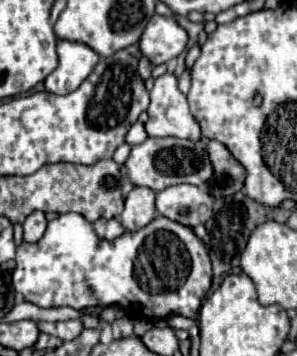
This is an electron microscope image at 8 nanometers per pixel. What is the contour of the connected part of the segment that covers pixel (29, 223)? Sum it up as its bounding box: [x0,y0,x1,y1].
[23,211,47,243]

